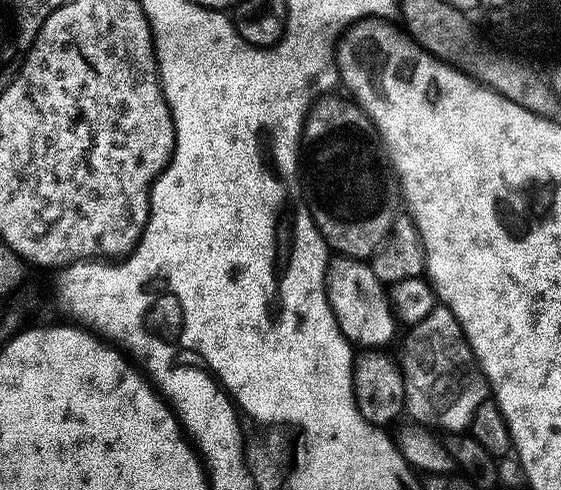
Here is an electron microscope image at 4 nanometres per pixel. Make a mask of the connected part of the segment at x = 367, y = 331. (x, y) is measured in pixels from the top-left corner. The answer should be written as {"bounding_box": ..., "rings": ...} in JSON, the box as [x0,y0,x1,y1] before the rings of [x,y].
{"bounding_box":[324,256,398,350],"rings":[[[351,256],[329,259],[324,289],[340,332],[349,344],[360,350],[380,350],[396,336],[398,321],[392,310],[392,301],[385,285],[374,274],[372,264],[354,260]]]}

